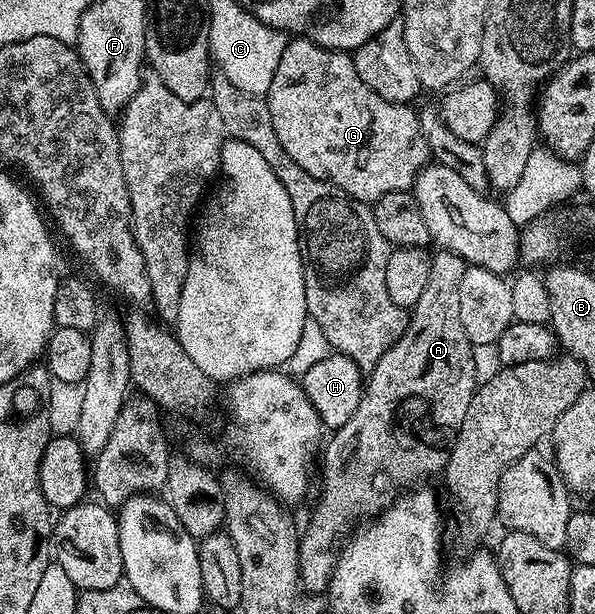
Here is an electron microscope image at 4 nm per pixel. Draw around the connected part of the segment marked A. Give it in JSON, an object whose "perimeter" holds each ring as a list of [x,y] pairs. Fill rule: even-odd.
{"perimeter":[[[430,263],[427,287],[423,289],[423,294],[419,294],[419,302],[415,302],[408,313],[409,325],[406,328],[404,325],[403,331],[392,341],[377,365],[368,369],[355,414],[351,414],[351,418],[347,418],[347,422],[330,435],[333,436],[330,440],[328,437],[324,441],[319,456],[321,497],[309,516],[305,532],[303,528],[300,533],[297,545],[300,583],[304,587],[306,584],[313,592],[324,593],[328,589],[329,579],[337,566],[339,549],[356,524],[363,523],[368,516],[377,518],[392,509],[395,501],[404,493],[401,492],[404,488],[436,472],[438,475],[449,461],[449,448],[446,446],[452,445],[453,439],[457,437],[459,426],[463,426],[463,418],[467,414],[467,406],[471,406],[471,398],[479,387],[477,360],[473,357],[475,346],[469,341],[469,335],[463,330],[463,322],[459,318],[459,294],[461,283],[467,279],[467,268],[464,263],[452,263]]]}

